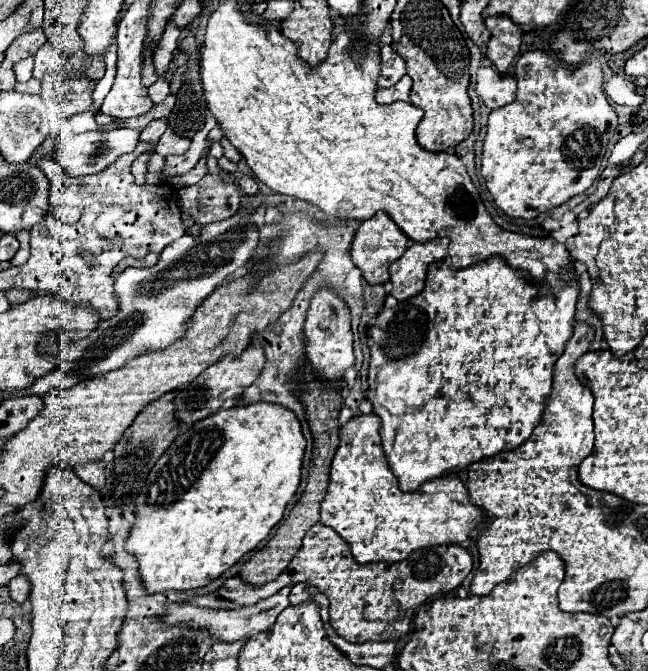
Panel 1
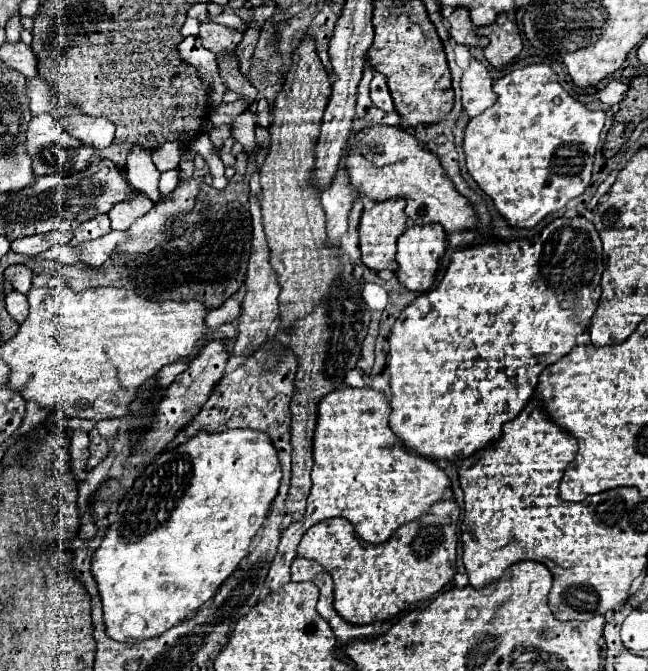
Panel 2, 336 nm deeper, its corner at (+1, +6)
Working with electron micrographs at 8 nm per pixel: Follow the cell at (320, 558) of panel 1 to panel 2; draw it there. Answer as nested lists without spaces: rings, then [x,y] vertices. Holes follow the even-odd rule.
[[[454,498],[436,502],[420,520],[408,522],[384,544],[364,542],[346,518],[326,518],[300,540],[298,556],[320,562],[334,578],[334,608],[350,624],[388,620],[410,604],[450,584],[456,574],[456,524],[460,508]]]

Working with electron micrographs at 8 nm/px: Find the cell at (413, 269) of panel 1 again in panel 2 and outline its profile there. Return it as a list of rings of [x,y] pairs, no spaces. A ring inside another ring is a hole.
[[[426,224],[426,226],[410,226],[400,238],[398,238],[398,252],[396,252],[396,262],[398,262],[398,280],[402,286],[414,292],[426,292],[438,272],[438,260],[446,250],[446,232],[440,224]]]

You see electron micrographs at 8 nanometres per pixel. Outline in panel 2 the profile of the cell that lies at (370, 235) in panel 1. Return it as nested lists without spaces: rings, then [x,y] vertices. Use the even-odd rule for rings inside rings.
[[[392,198],[384,202],[376,202],[372,208],[362,212],[360,220],[360,250],[362,250],[362,262],[370,270],[392,270],[396,272],[396,240],[406,230],[406,214],[404,214],[406,202],[402,198]]]

